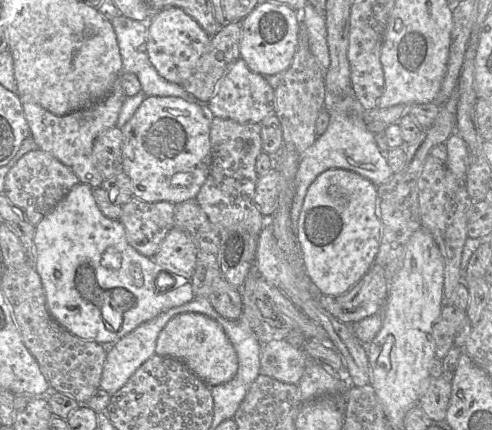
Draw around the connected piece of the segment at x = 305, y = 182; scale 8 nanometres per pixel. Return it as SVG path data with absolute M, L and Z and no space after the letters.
M351 85L351 92L343 95L342 97L332 97L332 99L326 98L326 108L324 108L324 109L327 109L329 114L330 114L329 126L328 126L327 130L324 132L323 135L320 135L320 136L317 137L315 143L310 148L308 148L304 153L300 154L301 157L300 157L299 166L298 166L298 170L297 170L296 177L295 177L296 192L295 192L295 196L293 198L293 202L292 202L292 206L291 206L290 217L291 217L291 223L292 223L292 226L293 226L293 230L294 230L294 233L296 235L296 240L297 240L297 224L298 224L298 219L299 219L300 212L301 212L301 209L302 209L302 206L303 206L304 198L305 198L305 196L307 194L307 191L308 191L308 188L310 187L310 185L314 182L314 180L322 172L324 172L324 171L326 171L328 169L336 169L336 168L350 170L350 171L353 171L353 172L367 178L372 183L374 183L376 186L379 186L379 185L387 182L392 177L392 175L395 174L395 173L393 173L390 166L388 165L385 154L383 154L380 151L380 149L378 148L378 146L377 146L377 143L375 141L375 136L374 136L375 134L370 132L368 130L368 128L367 128L367 124L366 124L366 122L364 120L364 117L363 117L363 113L364 113L365 110L362 107L362 105L360 104L360 102L358 101L358 99L354 96L353 90L352 90L352 85Z

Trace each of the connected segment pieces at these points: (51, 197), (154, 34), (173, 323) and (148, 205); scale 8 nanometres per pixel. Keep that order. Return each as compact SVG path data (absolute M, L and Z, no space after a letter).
M35 148L24 154L5 177L4 191L10 202L18 207L33 226L55 208L79 183L77 175L52 154Z
M179 7L153 12L148 24L147 52L157 72L167 81L182 84L205 51L211 36Z
M181 313L173 317L160 331L155 353L181 360L209 387L230 381L237 372L236 352L215 320L200 313Z
M134 196L122 206L120 222L123 224L128 243L140 254L153 258L160 248L168 232L174 227L175 204L167 201L146 202L135 198Z

